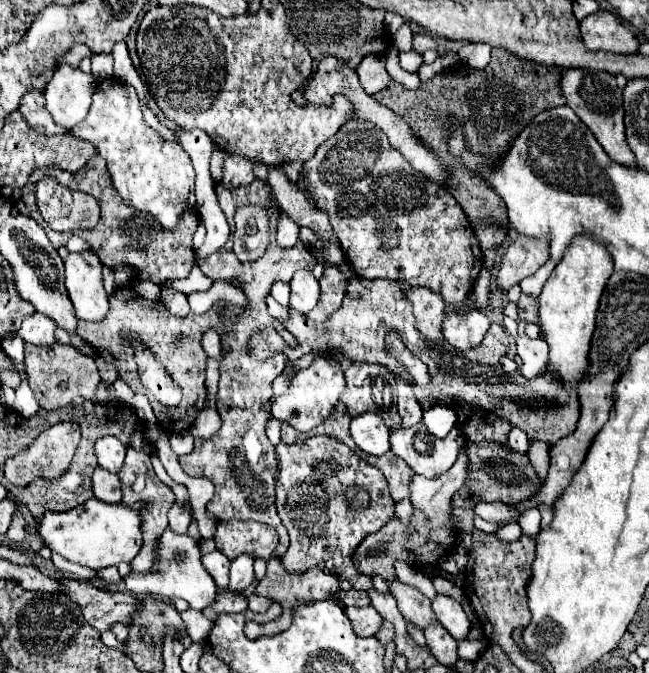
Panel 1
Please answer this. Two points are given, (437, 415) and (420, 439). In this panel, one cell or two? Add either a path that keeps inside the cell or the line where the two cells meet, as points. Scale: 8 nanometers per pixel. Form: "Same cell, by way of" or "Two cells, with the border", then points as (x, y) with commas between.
Two cells, with the border (421, 423), (430, 434), (438, 438), (446, 437), (450, 430), (458, 424)

